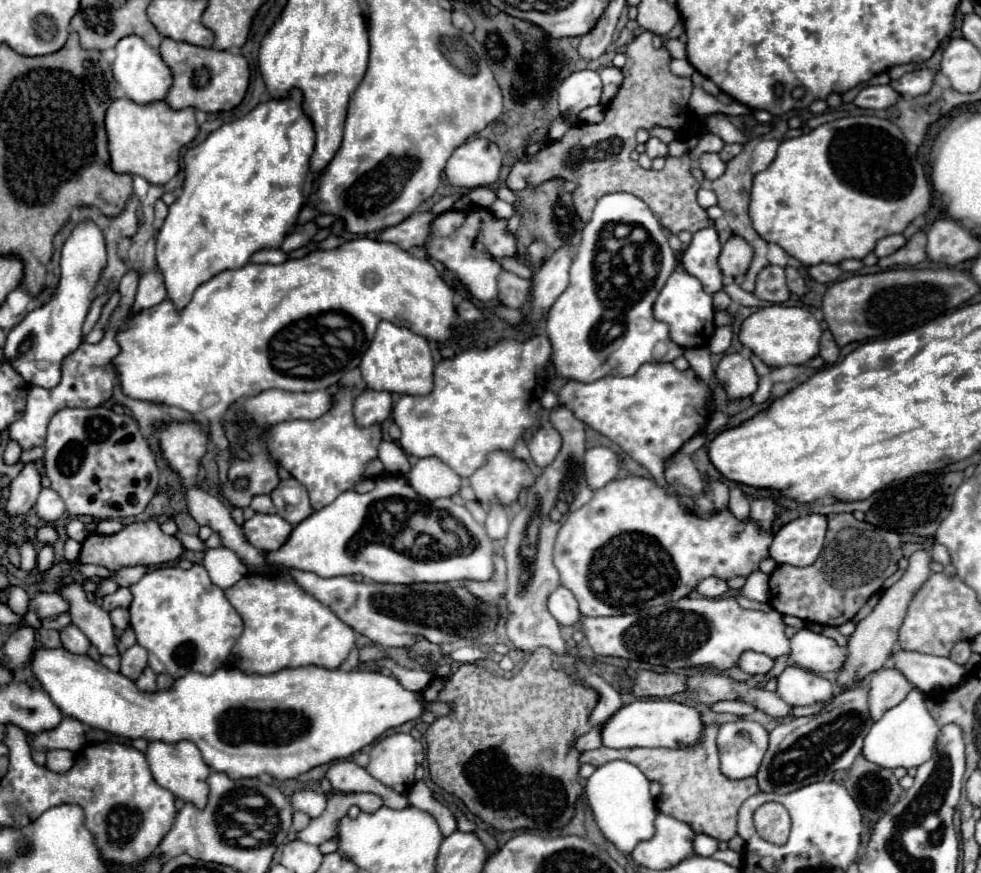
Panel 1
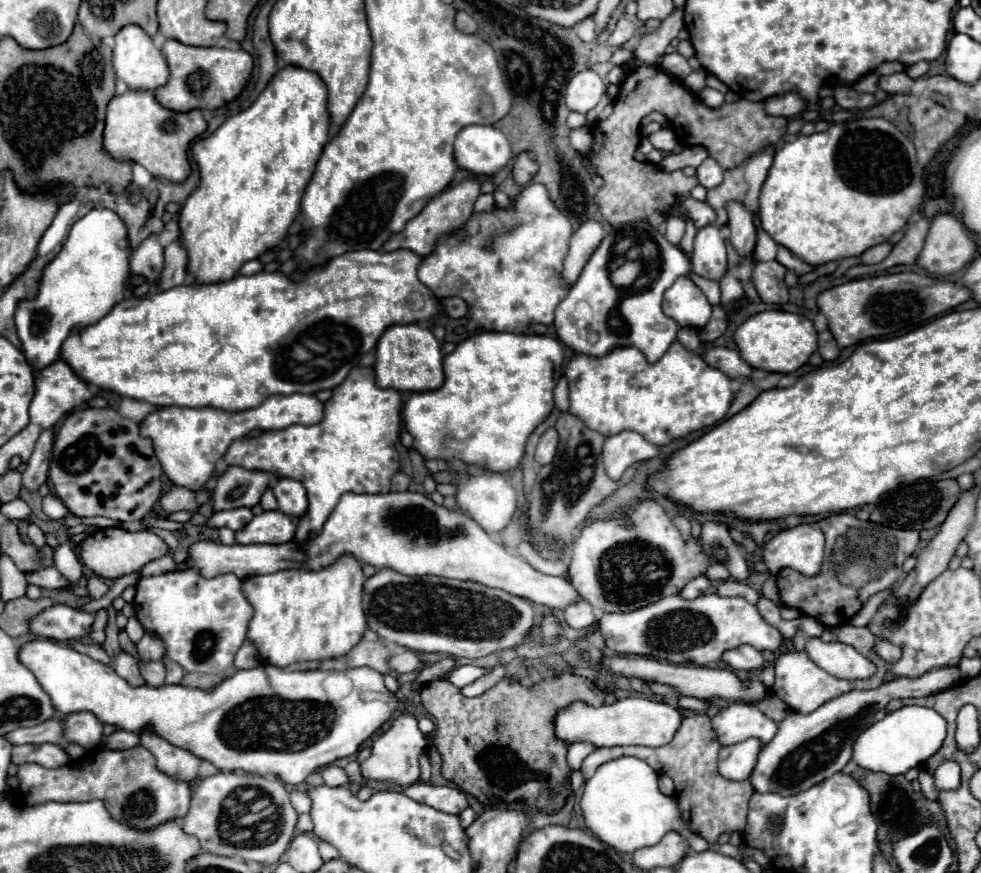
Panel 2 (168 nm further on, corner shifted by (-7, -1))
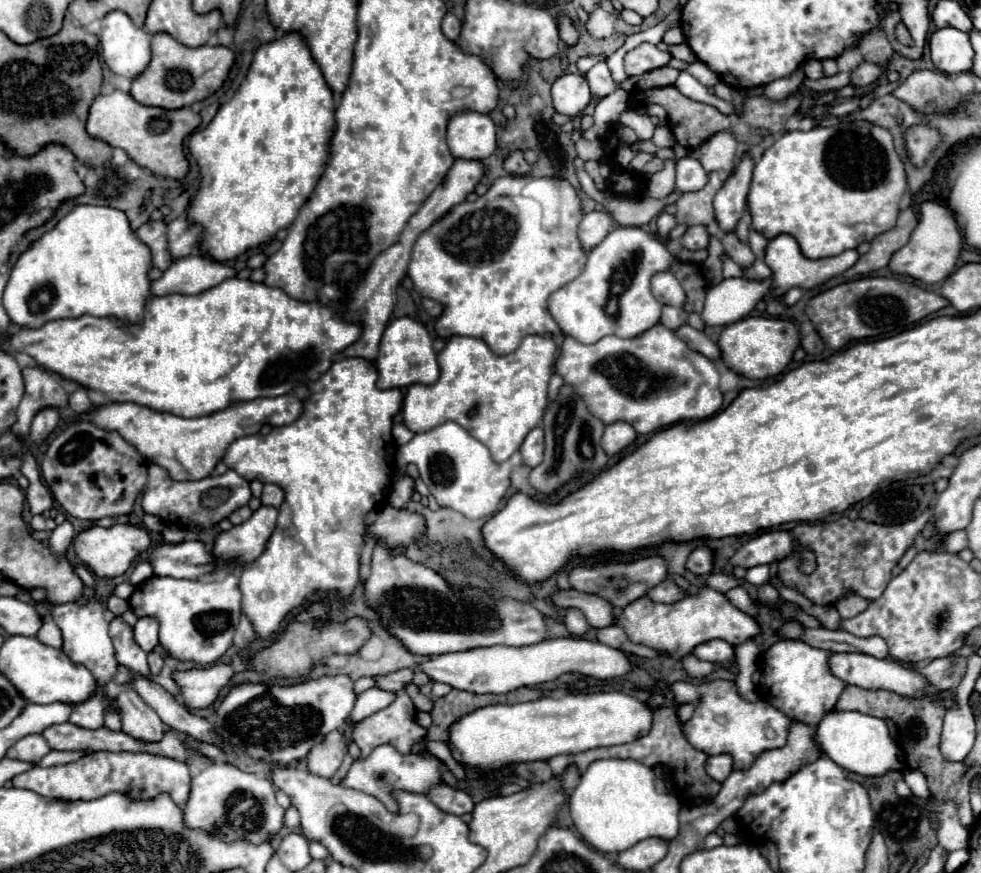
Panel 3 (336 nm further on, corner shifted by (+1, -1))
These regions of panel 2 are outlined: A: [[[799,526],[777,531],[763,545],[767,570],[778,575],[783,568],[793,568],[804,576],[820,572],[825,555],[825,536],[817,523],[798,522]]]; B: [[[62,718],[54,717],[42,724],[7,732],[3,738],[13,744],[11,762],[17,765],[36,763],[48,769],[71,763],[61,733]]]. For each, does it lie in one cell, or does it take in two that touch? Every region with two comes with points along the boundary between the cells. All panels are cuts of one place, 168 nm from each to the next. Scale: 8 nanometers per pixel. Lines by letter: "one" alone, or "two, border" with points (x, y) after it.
A: one
B: two, border (13, 745), (46, 742), (64, 745)

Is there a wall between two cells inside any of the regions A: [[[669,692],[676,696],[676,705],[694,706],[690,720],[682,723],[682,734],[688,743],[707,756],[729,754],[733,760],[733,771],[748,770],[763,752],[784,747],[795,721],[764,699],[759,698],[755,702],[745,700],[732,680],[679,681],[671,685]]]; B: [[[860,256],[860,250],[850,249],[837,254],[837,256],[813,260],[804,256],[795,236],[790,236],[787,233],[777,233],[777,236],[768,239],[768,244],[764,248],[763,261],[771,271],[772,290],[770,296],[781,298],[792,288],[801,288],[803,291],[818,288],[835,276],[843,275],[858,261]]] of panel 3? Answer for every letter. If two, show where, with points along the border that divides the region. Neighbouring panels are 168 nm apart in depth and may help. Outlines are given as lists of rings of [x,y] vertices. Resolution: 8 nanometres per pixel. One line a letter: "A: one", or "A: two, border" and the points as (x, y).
A: one
B: one

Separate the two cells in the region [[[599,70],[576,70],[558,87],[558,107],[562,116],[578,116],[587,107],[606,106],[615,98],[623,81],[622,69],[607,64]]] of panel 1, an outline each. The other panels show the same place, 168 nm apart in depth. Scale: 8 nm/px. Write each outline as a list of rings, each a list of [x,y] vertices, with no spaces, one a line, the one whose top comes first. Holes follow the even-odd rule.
[[[611,64],[607,65],[608,67],[605,67],[605,69],[603,69],[603,66],[599,67],[599,76],[603,84],[600,104],[603,106],[606,106],[615,98],[624,79],[622,69]]]
[[[576,70],[558,87],[560,114],[578,116],[587,107],[599,105],[602,89],[599,70]]]

